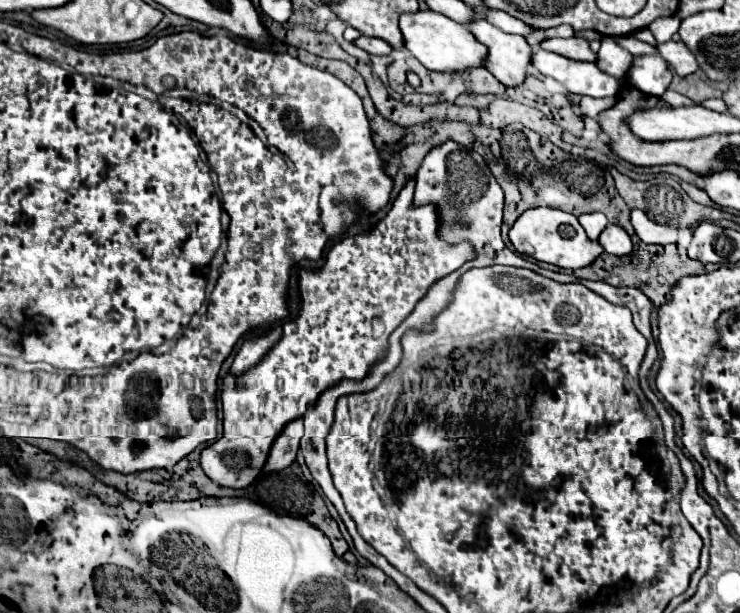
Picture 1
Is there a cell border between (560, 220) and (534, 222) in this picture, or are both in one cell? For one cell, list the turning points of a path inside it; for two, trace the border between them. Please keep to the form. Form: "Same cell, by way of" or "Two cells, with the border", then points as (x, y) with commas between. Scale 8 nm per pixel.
Same cell, by way of (547, 219)

